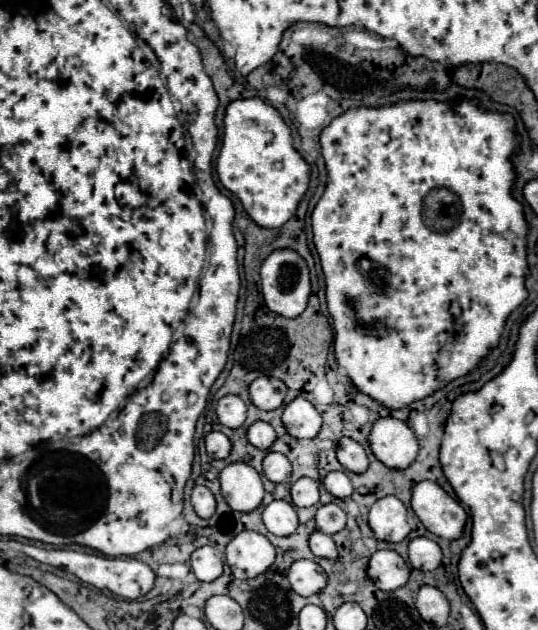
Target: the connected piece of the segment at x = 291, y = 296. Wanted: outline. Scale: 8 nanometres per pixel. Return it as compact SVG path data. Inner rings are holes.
M278 249L270 253L260 267L260 277L262 277L262 295L266 301L266 307L272 313L294 319L306 309L308 297L310 297L310 275L308 275L306 261L296 251Z

